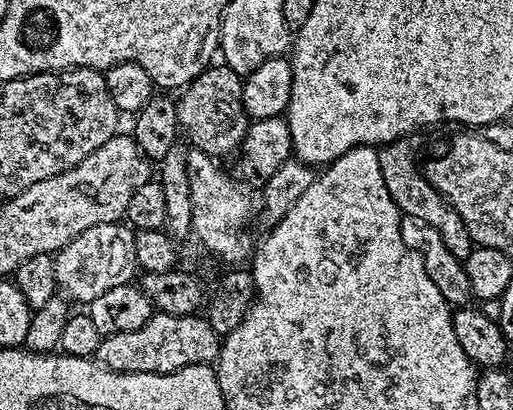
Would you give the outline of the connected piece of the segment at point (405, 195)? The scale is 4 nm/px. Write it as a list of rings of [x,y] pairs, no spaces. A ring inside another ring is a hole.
[[[416,136],[399,138],[396,142],[387,142],[385,146],[379,147],[378,168],[382,168],[382,180],[386,180],[386,192],[390,192],[401,215],[409,214],[418,216],[418,220],[426,220],[426,224],[430,224],[430,228],[438,232],[442,244],[446,244],[446,248],[454,252],[457,260],[465,263],[474,249],[472,237],[466,224],[462,222],[462,216],[458,216],[454,207],[428,183],[418,165],[418,158],[416,162],[416,149],[420,146],[418,139]]]

